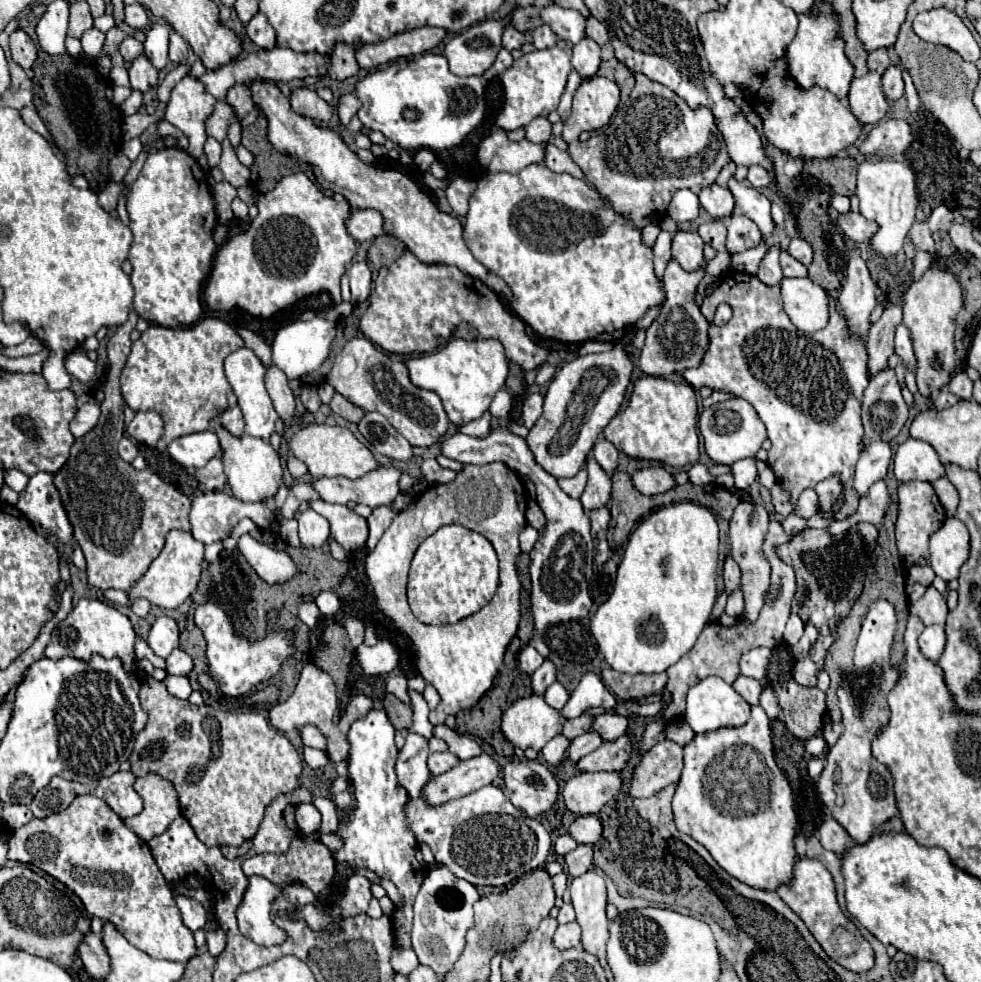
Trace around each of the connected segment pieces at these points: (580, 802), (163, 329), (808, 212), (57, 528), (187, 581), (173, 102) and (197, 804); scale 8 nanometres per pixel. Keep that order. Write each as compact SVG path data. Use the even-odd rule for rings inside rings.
M582 772L566 782L562 798L566 808L574 814L596 814L608 800L618 794L620 786L620 772Z
M202 318L196 324L180 328L150 324L148 330L136 342L132 342L132 352L120 376L122 396L134 412L156 410L162 414L166 432L164 438L158 442L158 450L164 450L168 442L172 442L172 438L206 430L214 416L220 416L224 410L236 406L236 396L224 374L224 358L232 354L232 350L238 350L240 346L244 346L242 338L234 332L234 328L230 328L226 322L218 318Z
M764 140L764 148L768 150L768 158L772 158L776 168L778 194L788 196L802 210L798 216L798 234L814 248L814 262L808 266L808 278L818 286L822 286L826 292L836 292L844 280L846 246L844 246L844 234L838 228L830 228L826 208L832 192L850 196L856 190L856 162L848 156L832 156L824 160L794 158L782 152L780 148L772 146L768 140Z
M36 472L26 490L20 492L16 508L32 522L40 522L46 530L56 534L62 544L66 546L68 558L72 556L70 540L72 540L72 526L64 508L60 506L60 496L52 486L52 476L48 472Z
M170 530L166 534L166 544L160 556L150 564L144 578L140 578L140 582L128 592L130 602L134 598L148 598L152 604L162 606L162 608L180 606L196 590L196 584L200 580L200 570L202 570L200 568L202 556L204 556L204 544L194 540L192 532Z
M192 74L184 76L176 84L168 100L168 110L164 118L184 132L184 136L190 142L188 154L194 158L202 156L202 146L206 142L204 118L208 118L214 104L216 98L212 98L204 82Z
M144 678L140 700L148 712L148 724L136 736L134 750L128 758L132 766L130 770L134 776L156 772L170 780L176 786L184 818L206 846L240 846L244 840L256 834L266 806L270 806L278 796L298 788L302 760L296 748L282 732L270 728L268 720L259 712L240 709L222 712L210 706L190 706L186 700L170 696L164 684L152 678Z

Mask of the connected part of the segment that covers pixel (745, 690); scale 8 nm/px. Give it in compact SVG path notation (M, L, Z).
M740 674L740 676L734 680L732 686L734 686L734 690L736 690L738 694L744 696L744 700L746 700L748 704L758 704L758 698L760 698L760 692L762 692L762 684L760 684L758 680Z

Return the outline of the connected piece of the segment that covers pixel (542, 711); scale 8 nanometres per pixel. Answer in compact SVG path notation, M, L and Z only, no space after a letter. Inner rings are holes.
M528 696L516 700L502 714L502 734L516 748L534 748L540 752L548 740L562 732L566 718L554 710L542 696Z

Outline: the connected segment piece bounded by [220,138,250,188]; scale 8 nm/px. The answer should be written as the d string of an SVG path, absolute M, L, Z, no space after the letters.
M228 138L222 140L222 162L220 162L220 170L222 170L224 178L234 188L246 186L248 180L250 180L250 170L240 164L240 160L236 158L236 150L232 148L232 144L230 144Z

